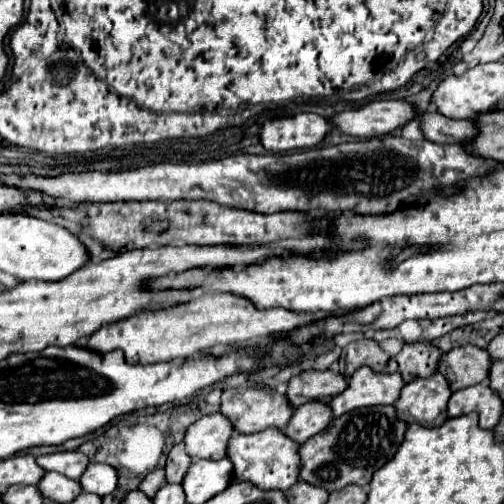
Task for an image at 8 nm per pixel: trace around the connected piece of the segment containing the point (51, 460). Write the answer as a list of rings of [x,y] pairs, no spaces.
[[[60,451],[60,453],[50,453],[50,455],[42,455],[36,459],[40,467],[44,467],[46,471],[58,471],[66,477],[80,477],[84,473],[84,469],[90,465],[90,459],[82,453],[82,451]]]

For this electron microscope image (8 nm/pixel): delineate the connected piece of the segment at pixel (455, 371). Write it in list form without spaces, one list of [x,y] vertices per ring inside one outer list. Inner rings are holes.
[[[474,345],[456,347],[444,353],[438,363],[438,371],[446,377],[452,391],[484,383],[488,379],[490,367],[492,359],[488,351]]]

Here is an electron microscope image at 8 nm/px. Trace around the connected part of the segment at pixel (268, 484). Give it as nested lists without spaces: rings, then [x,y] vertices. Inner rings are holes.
[[[274,427],[264,429],[260,433],[242,435],[234,433],[228,443],[228,457],[234,465],[234,477],[240,481],[250,481],[260,489],[290,489],[298,481],[300,471],[300,445],[296,441],[290,441],[290,437],[284,431],[278,431]]]

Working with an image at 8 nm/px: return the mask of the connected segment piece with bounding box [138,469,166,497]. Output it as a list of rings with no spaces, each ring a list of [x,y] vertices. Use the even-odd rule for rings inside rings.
[[[156,469],[156,471],[152,471],[152,473],[148,473],[146,477],[144,477],[144,481],[140,483],[140,491],[142,493],[146,493],[148,497],[154,497],[154,493],[164,485],[166,481],[164,481],[164,469]]]

